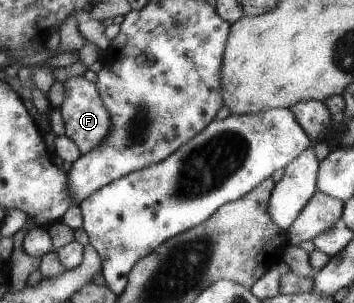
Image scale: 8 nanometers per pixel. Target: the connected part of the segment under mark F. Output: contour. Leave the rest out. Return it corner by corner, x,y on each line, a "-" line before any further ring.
81,75
64,82
66,96
61,106
67,124
67,135
72,137
81,148
83,155
94,150
106,137
112,126
112,115
103,101
98,85
84,80

